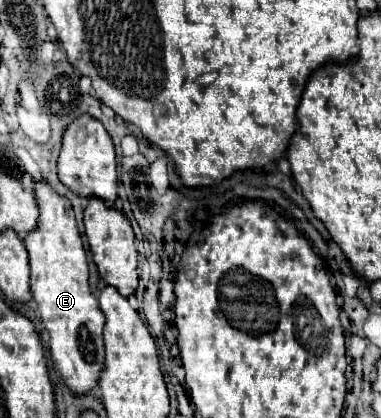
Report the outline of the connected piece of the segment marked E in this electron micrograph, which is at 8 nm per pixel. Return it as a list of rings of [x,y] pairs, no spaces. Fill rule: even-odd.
[[[35,182],[35,192],[39,204],[39,224],[37,230],[29,232],[29,236],[25,238],[25,248],[29,252],[29,264],[31,264],[31,294],[37,302],[41,324],[49,334],[49,352],[59,378],[73,394],[91,394],[99,386],[101,368],[105,368],[105,358],[101,358],[105,316],[97,304],[97,298],[89,290],[89,282],[87,282],[89,270],[87,270],[83,240],[77,230],[75,214],[71,210],[69,200],[59,196],[49,184],[41,184],[41,182]]]

